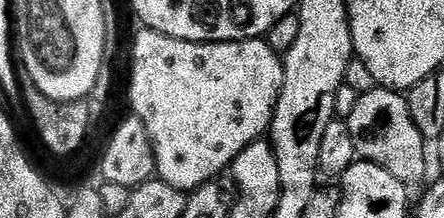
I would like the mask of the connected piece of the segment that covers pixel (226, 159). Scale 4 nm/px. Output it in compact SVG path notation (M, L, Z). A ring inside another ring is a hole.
M142 29L142 32L134 39L134 68L130 71L130 103L134 106L133 118L141 121L144 129L148 129L148 137L152 141L154 150L157 178L163 183L172 185L172 189L183 193L193 193L204 184L217 180L225 172L222 170L225 167L227 170L233 164L234 159L240 157L240 153L244 153L244 149L248 149L248 145L263 138L267 134L271 121L274 120L274 110L284 85L283 62L283 56L272 50L265 38L244 39L237 43L193 43L176 37L168 37L159 31Z

